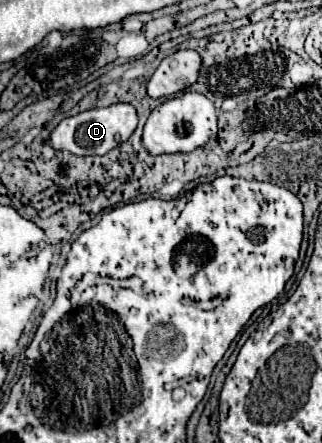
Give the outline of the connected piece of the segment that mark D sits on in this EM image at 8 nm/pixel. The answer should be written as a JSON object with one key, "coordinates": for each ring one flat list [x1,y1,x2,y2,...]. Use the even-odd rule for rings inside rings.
{"coordinates":[[127,103,109,105,103,109,89,109,77,113,75,117,63,119,51,133,51,145,59,151,69,151,73,155,105,155,113,147,121,145,137,129,137,113]]}

